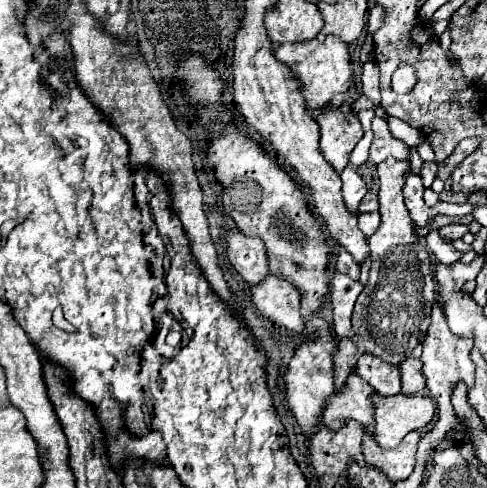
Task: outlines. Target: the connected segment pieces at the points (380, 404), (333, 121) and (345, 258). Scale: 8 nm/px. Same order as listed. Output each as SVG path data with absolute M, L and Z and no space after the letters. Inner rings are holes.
M372 394L370 398L376 408L374 440L380 448L396 448L412 430L424 432L436 412L434 402L426 396L396 394L384 398Z
M328 106L322 116L318 116L320 124L320 150L324 158L334 166L340 174L348 160L350 152L362 138L362 126L352 112L342 112L340 108Z
M340 252L338 262L336 262L336 270L346 276L352 276L354 280L358 280L358 276L360 276L360 264L348 252Z

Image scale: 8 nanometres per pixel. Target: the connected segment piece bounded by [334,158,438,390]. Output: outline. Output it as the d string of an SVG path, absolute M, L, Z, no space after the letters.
M386 158L378 164L378 178L380 178L380 214L382 222L374 236L368 238L368 246L372 250L370 262L370 276L356 300L352 326L354 338L342 338L338 342L338 352L334 356L336 366L336 388L342 390L346 384L346 374L350 374L356 366L356 360L362 354L378 356L386 362L400 364L406 358L418 358L422 354L422 338L426 328L430 326L430 310L436 302L436 280L434 280L434 266L430 262L430 254L424 242L414 236L414 224L408 216L404 206L402 188L404 176L408 176L410 162Z

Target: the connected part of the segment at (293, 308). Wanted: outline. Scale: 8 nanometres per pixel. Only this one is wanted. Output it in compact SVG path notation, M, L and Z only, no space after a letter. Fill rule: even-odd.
M268 276L262 284L252 286L252 302L276 324L296 334L304 332L304 320L300 318L300 292L296 292L286 280Z

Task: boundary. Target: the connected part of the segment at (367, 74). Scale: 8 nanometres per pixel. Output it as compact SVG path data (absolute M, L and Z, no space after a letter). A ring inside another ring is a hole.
M366 62L364 64L364 76L362 76L362 90L368 98L372 100L380 100L380 92L378 92L378 68L374 62Z

